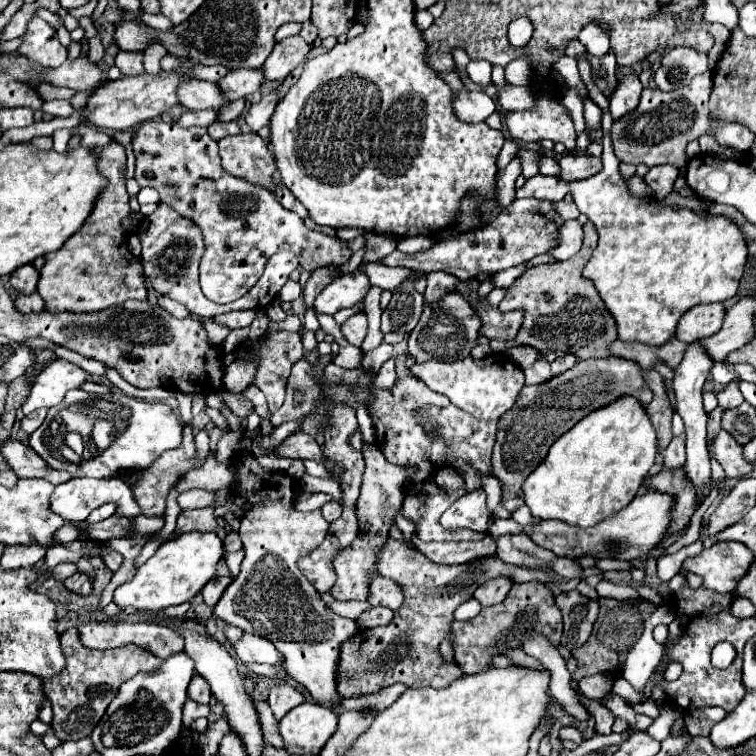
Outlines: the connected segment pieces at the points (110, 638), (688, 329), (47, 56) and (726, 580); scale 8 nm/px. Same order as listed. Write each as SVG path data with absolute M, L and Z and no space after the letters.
M88 621L80 625L80 641L90 649L114 649L122 645L138 645L160 659L168 659L172 653L180 653L184 649L184 637L170 627L156 623L140 623L140 621L118 621L118 623L100 623Z
M722 303L696 305L680 319L674 337L684 343L694 343L698 339L714 335L722 327L722 321L724 321Z
M34 17L28 23L28 31L24 33L24 43L18 51L24 57L46 67L60 67L68 57L68 51L66 47L60 45L56 31L40 17Z
M716 541L710 549L688 557L682 563L684 573L702 577L702 585L714 593L730 593L750 567L754 553L738 541Z

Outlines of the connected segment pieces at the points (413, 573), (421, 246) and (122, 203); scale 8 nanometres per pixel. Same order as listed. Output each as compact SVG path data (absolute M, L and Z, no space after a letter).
M388 539L384 549L378 553L378 573L382 577L394 579L404 591L404 605L394 613L394 621L402 623L402 633L396 637L378 639L378 631L382 627L366 629L364 637L350 637L344 641L338 665L338 693L342 697L358 697L368 693L378 693L380 689L404 683L412 689L418 687L436 687L444 689L454 679L460 679L464 673L458 669L456 663L446 661L440 655L440 641L450 631L454 621L454 611L460 603L468 601L472 593L490 579L508 577L512 583L528 583L538 581L544 585L552 585L554 579L540 571L528 567L514 567L500 561L496 555L474 559L464 565L438 565L424 557L418 549L410 547L404 541Z
M416 235L416 237L402 237L398 239L398 251L402 253L418 253L418 251L426 251L428 245L434 243L432 237L428 235Z
M112 141L104 147L92 149L98 157L98 171L106 177L106 189L94 201L90 219L84 221L82 229L66 241L58 253L48 253L44 267L40 269L38 293L46 303L46 309L52 313L74 311L90 313L102 311L110 305L122 303L126 299L148 299L148 291L142 283L142 265L128 249L128 235L122 229L120 221L130 213L128 193L126 193L126 151L120 143Z

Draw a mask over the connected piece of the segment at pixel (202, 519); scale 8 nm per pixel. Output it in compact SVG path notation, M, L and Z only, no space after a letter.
M194 509L194 511L182 511L178 515L178 523L176 523L176 533L190 533L190 531L214 531L220 537L224 537L224 529L220 529L220 525L214 519L214 511L212 509Z

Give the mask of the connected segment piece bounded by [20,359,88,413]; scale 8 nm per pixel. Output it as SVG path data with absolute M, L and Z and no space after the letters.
M56 359L42 373L34 377L30 395L26 397L20 409L22 413L32 413L34 409L40 409L40 407L46 407L46 409L54 407L62 403L66 391L78 389L86 379L88 375L84 369L80 369L70 361Z

